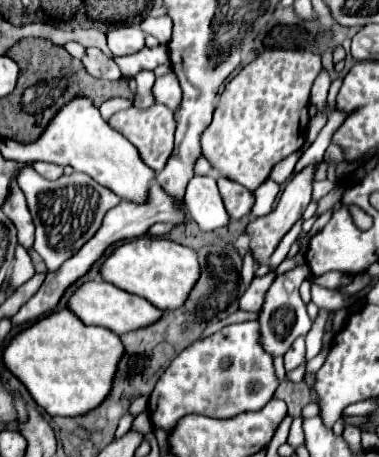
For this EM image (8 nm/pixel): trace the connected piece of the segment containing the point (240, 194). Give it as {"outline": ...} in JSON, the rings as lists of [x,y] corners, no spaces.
{"outline":[[[219,178],[217,184],[219,184],[219,192],[221,192],[223,204],[225,204],[231,220],[239,220],[251,212],[253,194],[249,190],[245,190],[241,184],[229,182],[225,178]]]}

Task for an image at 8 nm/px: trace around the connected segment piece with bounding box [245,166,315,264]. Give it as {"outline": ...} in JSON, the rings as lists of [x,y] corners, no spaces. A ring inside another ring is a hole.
{"outline":[[[307,166],[303,172],[295,174],[295,176],[289,180],[287,188],[283,190],[283,194],[281,194],[281,198],[279,198],[277,208],[275,208],[271,214],[267,214],[267,216],[263,216],[263,218],[253,218],[253,220],[249,220],[249,224],[247,224],[247,228],[245,228],[245,234],[251,238],[249,250],[251,250],[251,256],[253,256],[253,260],[255,260],[257,264],[263,264],[263,262],[273,254],[273,250],[277,248],[279,240],[291,230],[291,226],[301,218],[301,214],[305,212],[307,204],[311,202],[313,170],[315,170],[315,166]]]}

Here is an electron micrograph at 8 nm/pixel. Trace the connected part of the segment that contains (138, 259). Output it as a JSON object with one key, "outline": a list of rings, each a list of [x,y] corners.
{"outline":[[[149,236],[123,242],[105,258],[105,262],[99,268],[99,276],[105,282],[119,286],[129,294],[145,298],[159,310],[175,310],[177,306],[181,306],[181,302],[185,302],[185,294],[189,294],[193,282],[197,282],[197,274],[199,262],[197,254],[191,248],[185,248],[167,238]]]}

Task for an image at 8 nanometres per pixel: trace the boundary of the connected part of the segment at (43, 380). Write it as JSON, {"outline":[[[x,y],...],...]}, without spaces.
{"outline":[[[65,308],[39,318],[35,324],[15,334],[3,348],[5,368],[19,378],[37,406],[43,408],[49,416],[77,416],[85,414],[85,410],[93,410],[93,406],[97,406],[97,402],[109,394],[109,386],[117,370],[117,358],[121,358],[121,340],[117,334],[103,326],[87,326]]]}

